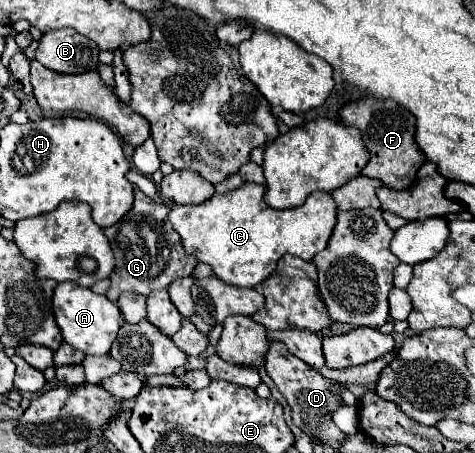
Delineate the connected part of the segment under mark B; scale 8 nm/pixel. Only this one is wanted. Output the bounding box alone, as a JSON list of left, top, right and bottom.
[36,28,98,74]

